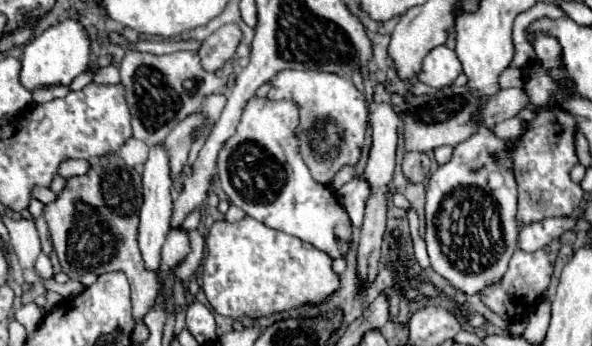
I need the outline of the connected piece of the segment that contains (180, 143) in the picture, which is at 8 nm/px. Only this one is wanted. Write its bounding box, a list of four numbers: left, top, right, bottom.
[162,115,202,183]

